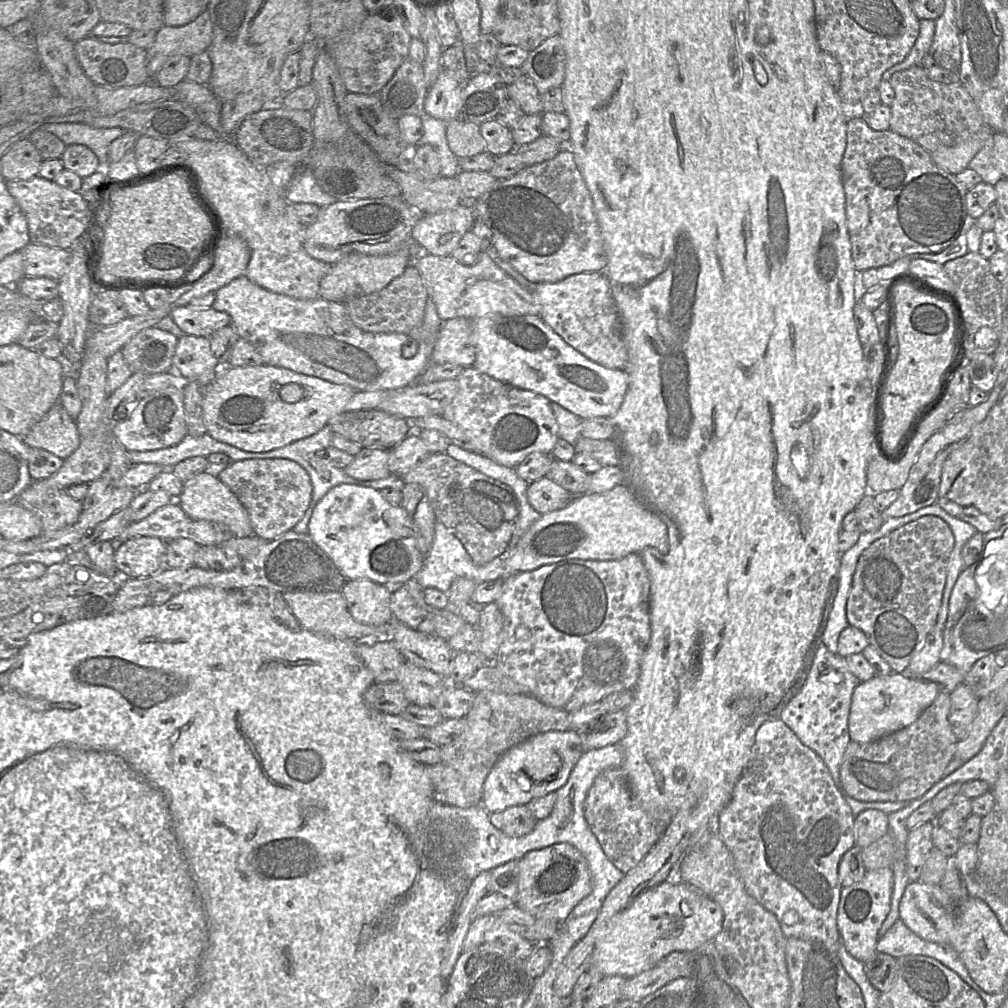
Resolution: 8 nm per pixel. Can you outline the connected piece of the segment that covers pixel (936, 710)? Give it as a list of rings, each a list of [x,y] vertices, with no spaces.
[[[940,692],[932,704],[909,726],[868,743],[850,741],[840,766],[840,781],[845,793],[864,802],[912,801],[923,796],[943,778],[944,770],[954,758],[959,739],[949,723],[950,693]]]

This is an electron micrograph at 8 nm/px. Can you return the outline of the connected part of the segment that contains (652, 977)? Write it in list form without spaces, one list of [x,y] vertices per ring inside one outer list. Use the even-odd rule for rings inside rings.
[[[673,952],[653,968],[628,978],[621,988],[621,1000],[641,1001],[670,982],[694,974],[694,954]]]

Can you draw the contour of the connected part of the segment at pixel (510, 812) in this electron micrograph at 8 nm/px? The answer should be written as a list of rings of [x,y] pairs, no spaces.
[[[517,805],[489,813],[489,821],[505,835],[521,837],[530,833],[538,820],[525,805]]]

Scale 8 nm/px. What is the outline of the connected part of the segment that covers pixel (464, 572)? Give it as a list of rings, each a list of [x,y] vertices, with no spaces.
[[[436,520],[434,537],[423,566],[416,574],[417,581],[423,588],[436,588],[447,592],[457,578],[467,578],[476,585],[504,576],[505,553],[484,565],[475,564],[460,540],[443,523]]]

